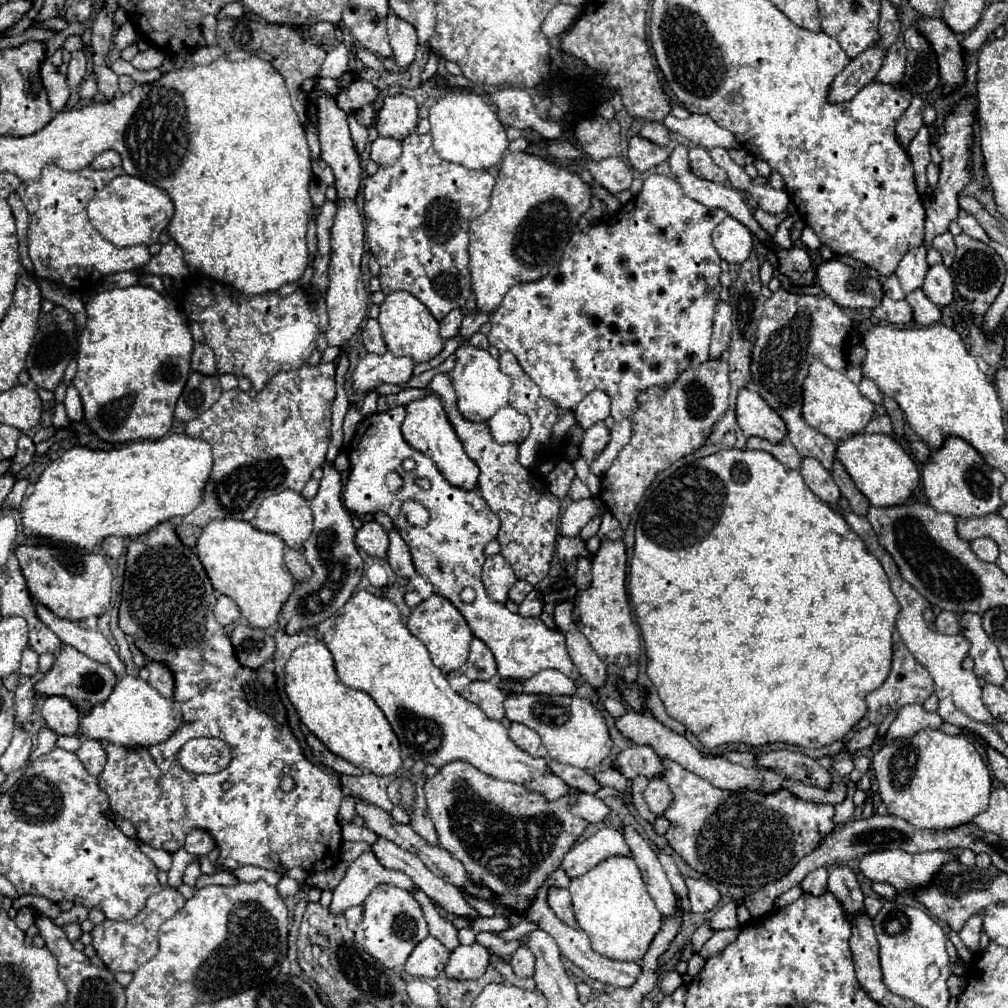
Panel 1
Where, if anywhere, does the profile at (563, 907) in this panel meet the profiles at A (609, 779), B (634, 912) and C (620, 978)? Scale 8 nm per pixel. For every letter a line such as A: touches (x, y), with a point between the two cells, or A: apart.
A: apart
B: touches (572, 907)
C: touches (553, 910)

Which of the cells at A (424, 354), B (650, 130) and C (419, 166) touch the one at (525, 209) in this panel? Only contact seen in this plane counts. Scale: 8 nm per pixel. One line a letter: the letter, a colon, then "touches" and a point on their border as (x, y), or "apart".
A: apart
B: apart
C: touches (468, 247)

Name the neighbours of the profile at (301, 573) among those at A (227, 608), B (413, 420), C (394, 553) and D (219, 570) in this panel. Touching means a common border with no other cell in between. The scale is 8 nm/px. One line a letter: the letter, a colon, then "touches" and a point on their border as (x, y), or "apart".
A: apart
B: apart
C: apart
D: touches (287, 566)

